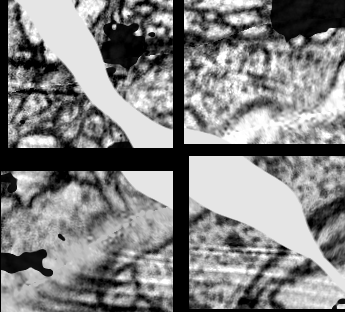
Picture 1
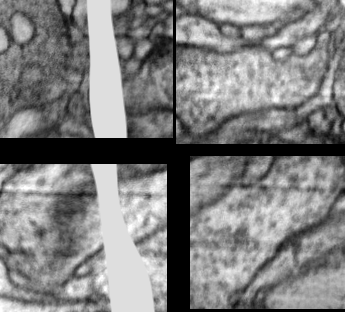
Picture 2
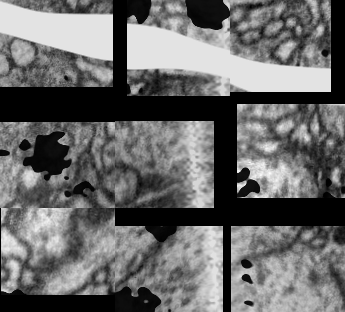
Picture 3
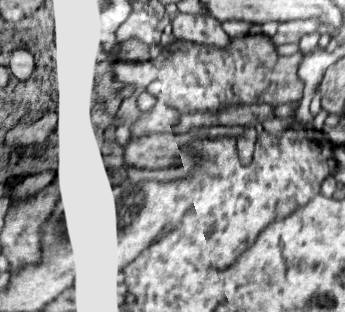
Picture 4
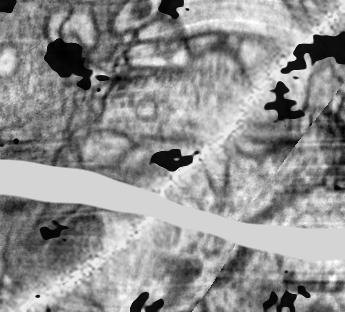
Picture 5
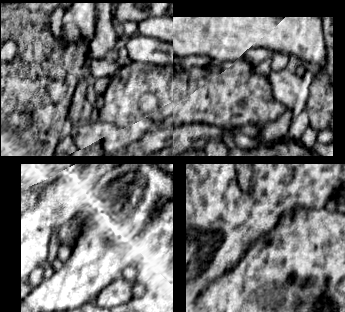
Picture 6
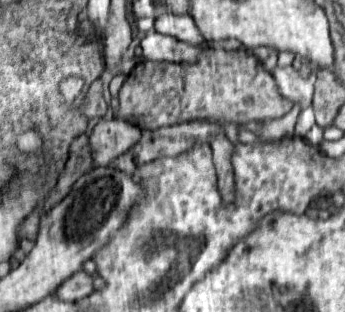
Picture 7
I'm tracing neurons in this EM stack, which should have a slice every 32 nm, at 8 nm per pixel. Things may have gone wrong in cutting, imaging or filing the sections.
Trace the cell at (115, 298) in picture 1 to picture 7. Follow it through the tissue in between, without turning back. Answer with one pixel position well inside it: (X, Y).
(79, 286)

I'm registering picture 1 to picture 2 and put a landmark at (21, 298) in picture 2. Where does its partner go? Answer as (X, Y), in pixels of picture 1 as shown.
(49, 309)

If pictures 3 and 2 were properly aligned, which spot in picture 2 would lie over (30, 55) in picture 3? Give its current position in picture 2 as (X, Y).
(28, 32)

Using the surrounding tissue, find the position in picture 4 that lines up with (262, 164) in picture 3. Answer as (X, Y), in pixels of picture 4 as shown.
(274, 147)

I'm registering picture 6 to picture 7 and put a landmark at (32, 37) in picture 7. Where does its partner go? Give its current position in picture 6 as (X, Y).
(17, 39)

